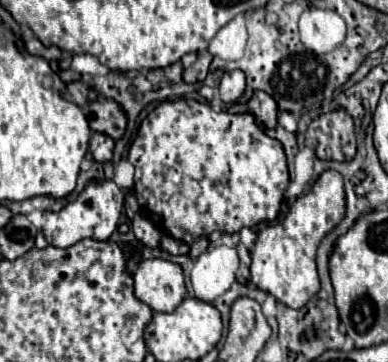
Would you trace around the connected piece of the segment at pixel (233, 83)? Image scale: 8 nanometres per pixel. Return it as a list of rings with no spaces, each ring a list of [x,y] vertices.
[[[240,70],[226,72],[224,78],[222,78],[222,82],[220,82],[220,88],[218,88],[222,102],[224,104],[236,102],[242,96],[242,92],[244,92],[244,84],[246,84],[244,72],[240,72]]]

